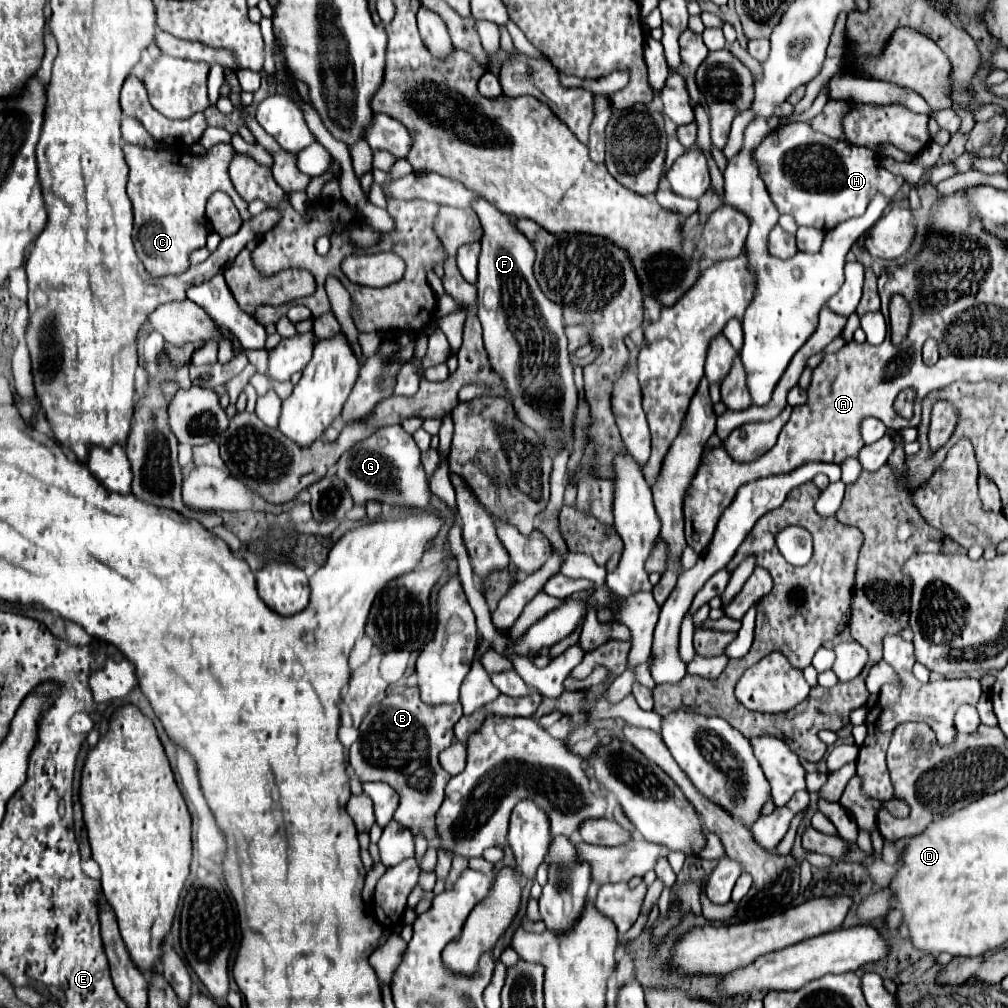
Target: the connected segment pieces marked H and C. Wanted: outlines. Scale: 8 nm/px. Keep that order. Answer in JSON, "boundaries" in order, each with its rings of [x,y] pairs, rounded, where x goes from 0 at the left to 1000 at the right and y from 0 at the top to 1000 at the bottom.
{"boundaries":[[[[787,121],[771,125],[749,149],[747,157],[753,167],[753,175],[759,181],[765,198],[769,200],[773,212],[785,212],[791,220],[791,224],[805,224],[813,228],[824,228],[830,222],[856,214],[862,200],[868,196],[870,190],[876,190],[878,194],[886,196],[888,190],[896,185],[896,179],[882,169],[874,167],[870,163],[870,153],[864,147],[848,145],[838,139],[826,139],[822,135],[816,135],[814,131],[809,131],[799,121]]],[[[126,115],[120,119],[120,135],[124,141],[128,141],[122,143],[122,153],[128,165],[126,192],[134,214],[132,242],[148,272],[166,274],[188,268],[188,252],[195,246],[201,246],[205,238],[205,226],[195,218],[203,214],[203,202],[211,190],[219,188],[227,192],[243,220],[251,216],[245,208],[245,200],[235,192],[227,177],[227,163],[233,155],[233,147],[229,143],[215,143],[207,149],[205,155],[154,149],[156,141],[150,137],[150,133],[146,133],[146,129],[136,119]]]]}

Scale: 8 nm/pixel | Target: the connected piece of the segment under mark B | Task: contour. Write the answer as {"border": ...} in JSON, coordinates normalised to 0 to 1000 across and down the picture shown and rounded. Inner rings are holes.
{"border":[[[404,683],[398,688],[382,690],[370,700],[356,720],[356,732],[346,742],[346,760],[356,768],[358,776],[380,774],[398,790],[392,813],[404,819],[410,827],[422,827],[426,837],[434,837],[432,808],[439,798],[441,780],[447,768],[434,754],[436,746],[449,738],[449,720],[459,710],[457,698],[426,700],[418,694],[416,683]]]}

